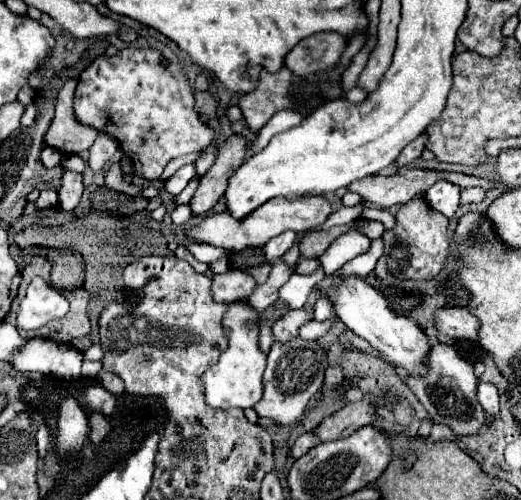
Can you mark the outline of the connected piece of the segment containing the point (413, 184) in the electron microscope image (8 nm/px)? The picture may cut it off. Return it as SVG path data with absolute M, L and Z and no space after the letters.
M409 169L403 173L395 173L389 177L381 177L381 175L371 175L371 177L363 177L359 181L353 181L347 189L353 193L359 193L365 201L375 203L383 209L389 209L393 205L399 203L407 203L413 197L417 197L419 193L425 193L429 187L433 187L437 181L449 181L453 185L457 185L459 189L467 189L467 187L481 187L485 191L489 191L493 187L493 181L487 179L479 179L479 177L469 177L469 175L461 175L461 173L445 173L445 171L427 171L427 169Z

